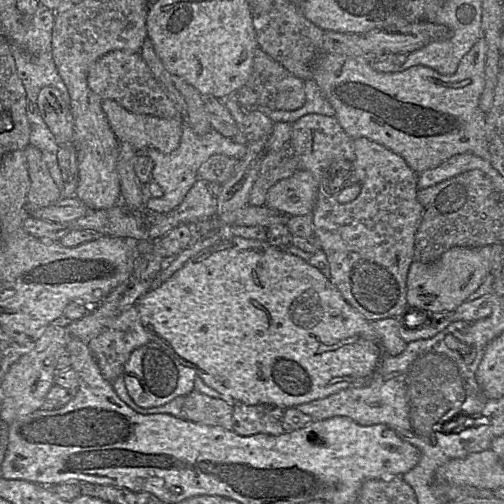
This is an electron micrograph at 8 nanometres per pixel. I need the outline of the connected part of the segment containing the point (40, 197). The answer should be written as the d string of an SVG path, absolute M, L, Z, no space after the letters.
M29 144L24 149L24 151L27 158L28 172L31 181L25 204L26 214L27 216L29 216L29 211L32 211L37 208L47 207L60 200L62 197L60 190L54 182L47 167L47 164L43 159L42 152L40 151L40 149Z

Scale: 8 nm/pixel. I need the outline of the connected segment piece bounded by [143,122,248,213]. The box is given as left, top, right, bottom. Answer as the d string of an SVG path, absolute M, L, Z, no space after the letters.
M183 122L180 144L175 151L169 154L163 154L156 149L148 149L143 152L154 162L151 180L155 181L163 189L162 197L148 197L146 201L147 211L167 213L182 203L187 193L198 179L197 172L200 166L211 156L219 155L219 153L209 154L208 152L204 152L205 146L209 146L210 149L216 149L217 152L239 158L240 160L247 153L248 145L237 144L234 142L234 137L232 139L224 137L215 130L212 130L205 135L199 135L190 126Z

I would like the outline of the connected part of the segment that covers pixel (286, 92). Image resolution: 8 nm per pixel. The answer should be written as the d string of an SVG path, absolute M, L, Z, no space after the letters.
M259 48L254 58L252 75L246 85L237 92L236 98L246 112L256 111L253 108L258 106L271 110L295 111L305 104L304 86L305 81L294 76Z

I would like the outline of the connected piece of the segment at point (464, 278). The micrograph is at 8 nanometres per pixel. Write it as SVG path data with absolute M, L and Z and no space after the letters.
M492 245L480 247L454 246L431 263L414 260L407 276L407 305L429 312L454 311L476 291L490 273Z

